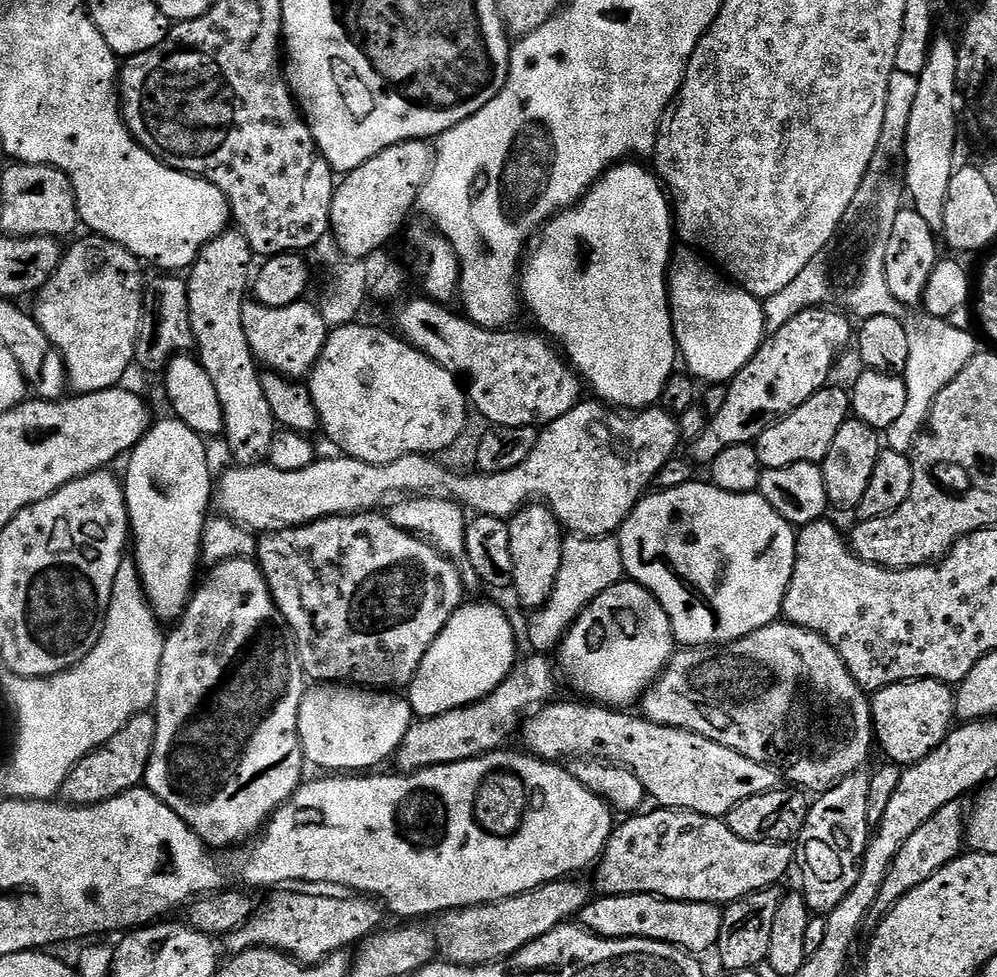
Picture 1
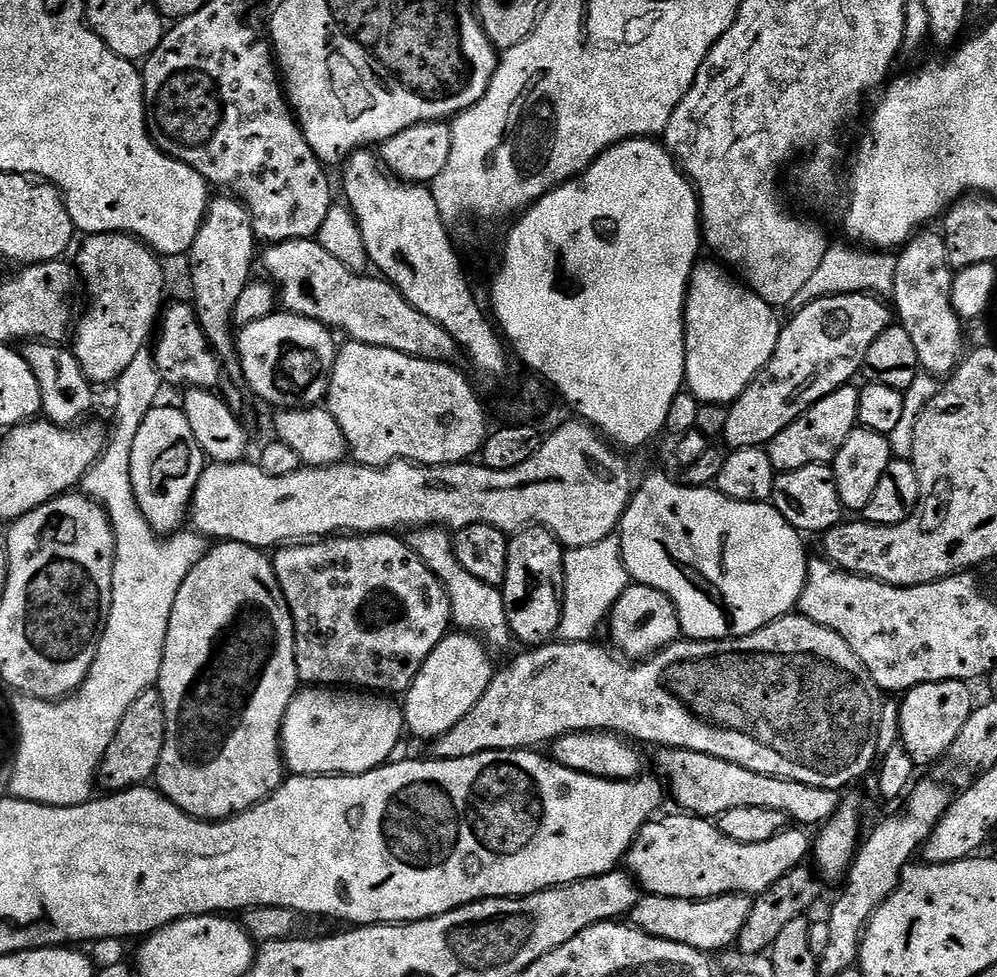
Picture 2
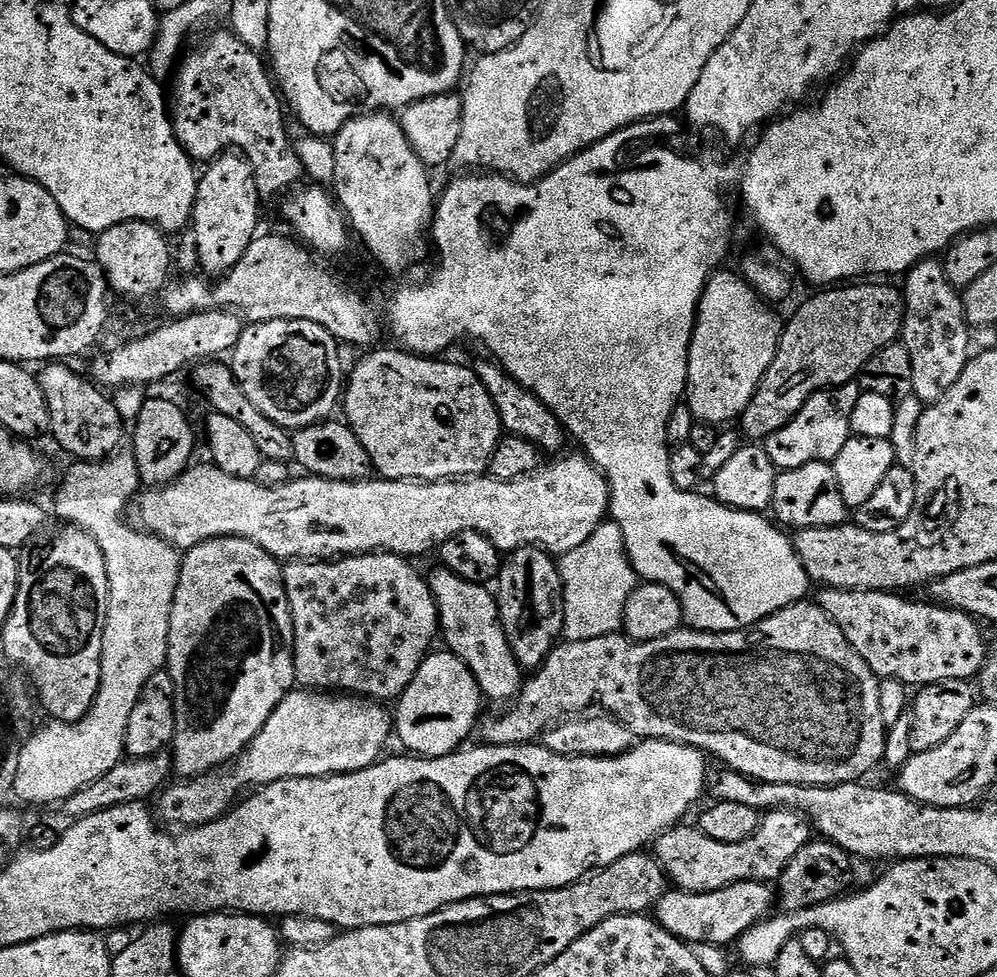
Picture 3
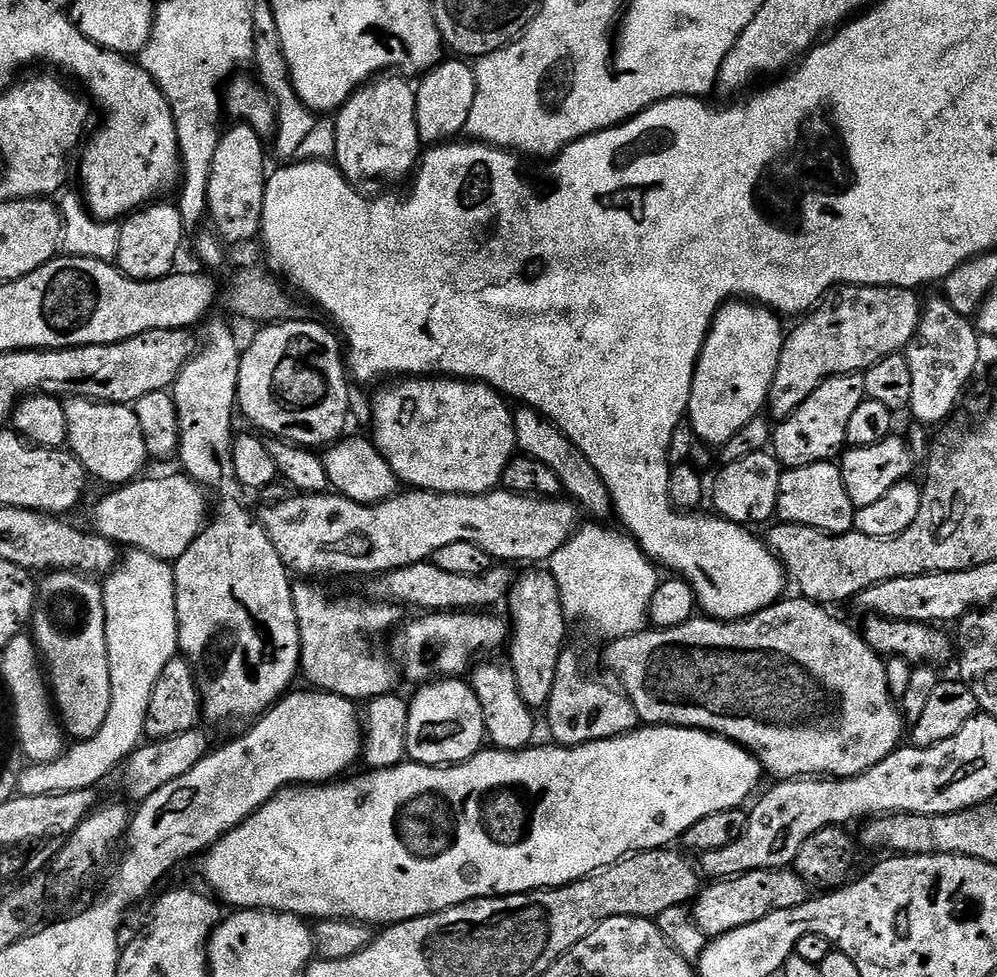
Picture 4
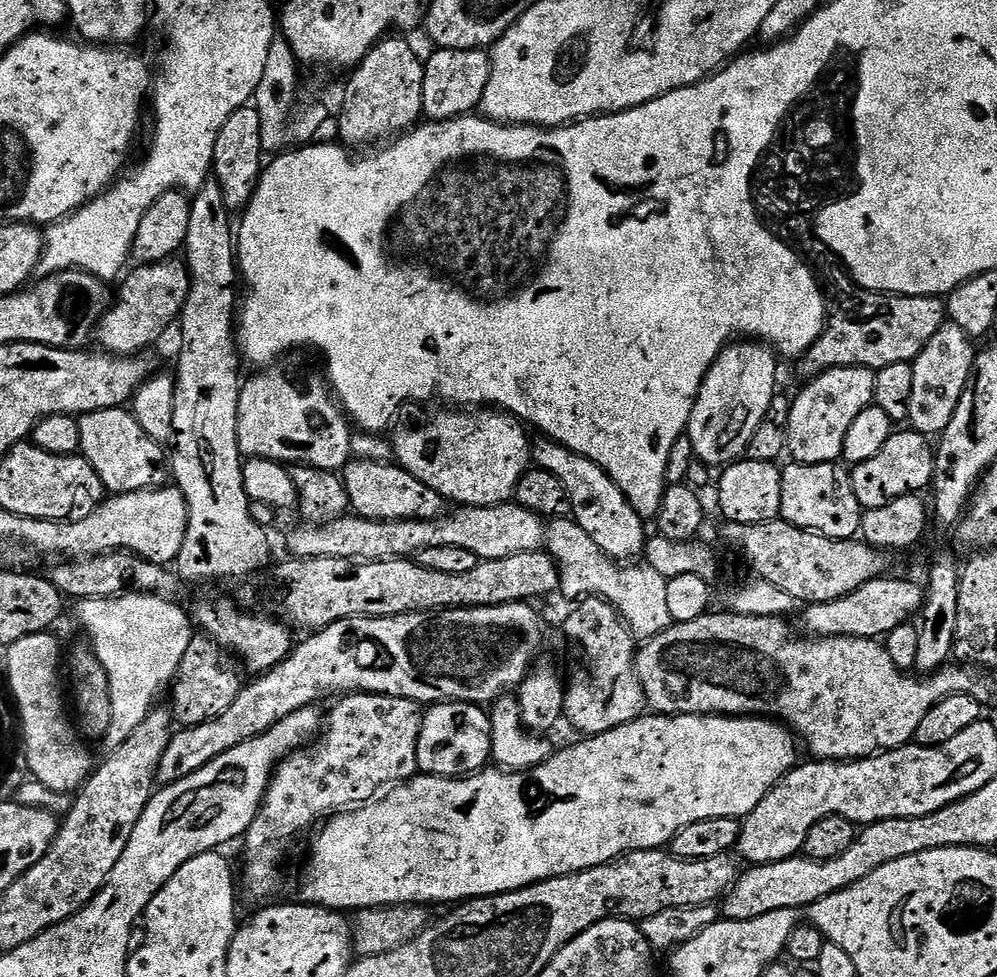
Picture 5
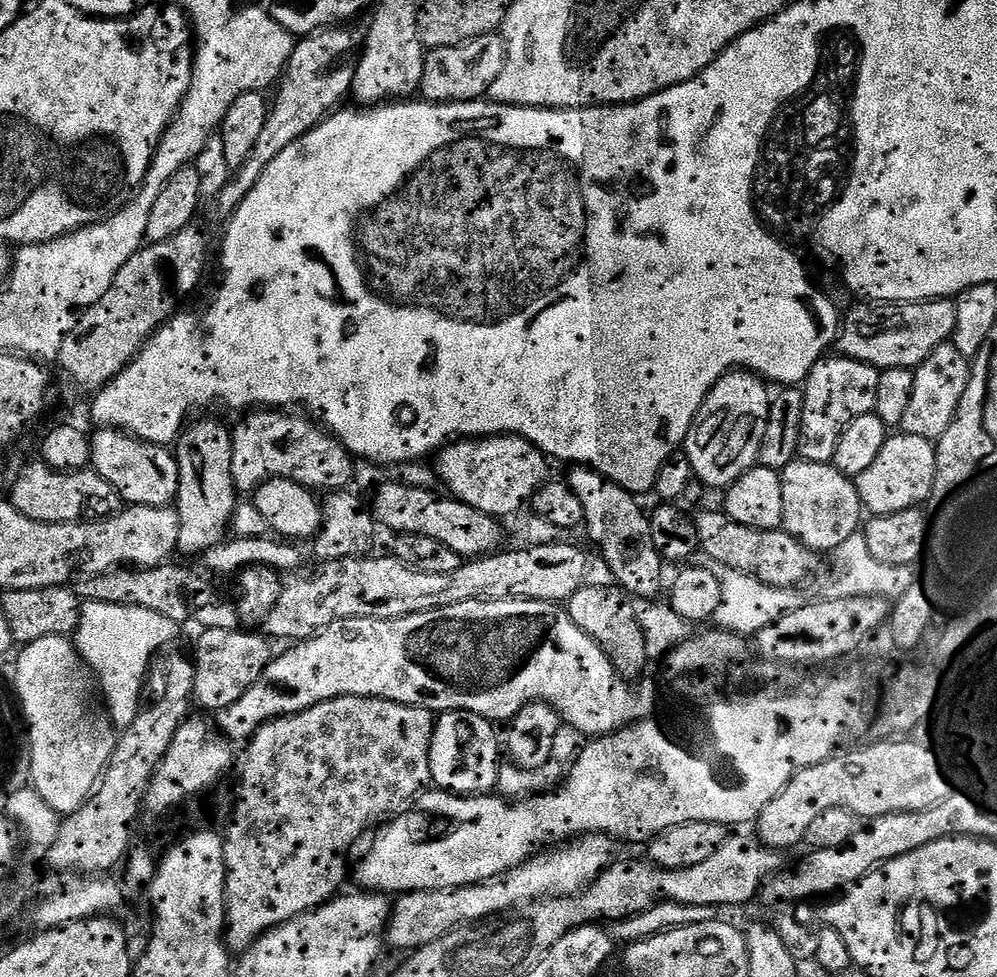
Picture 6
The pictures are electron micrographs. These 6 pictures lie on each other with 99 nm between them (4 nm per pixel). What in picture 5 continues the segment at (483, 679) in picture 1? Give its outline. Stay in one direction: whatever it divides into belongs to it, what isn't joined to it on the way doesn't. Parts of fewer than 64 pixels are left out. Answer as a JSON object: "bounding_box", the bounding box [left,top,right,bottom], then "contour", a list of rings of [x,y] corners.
{"bounding_box":[416,704,491,776],"contour":[[[433,704],[423,713],[417,736],[416,766],[429,776],[471,776],[491,761],[488,712],[478,704]]]}

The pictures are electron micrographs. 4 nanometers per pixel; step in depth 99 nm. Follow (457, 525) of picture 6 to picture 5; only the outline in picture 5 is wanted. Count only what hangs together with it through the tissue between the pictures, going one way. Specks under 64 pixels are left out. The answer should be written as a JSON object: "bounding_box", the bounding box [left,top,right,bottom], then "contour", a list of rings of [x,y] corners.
{"bounding_box":[342,458,446,520],"contour":[[[353,458],[342,469],[344,490],[348,495],[349,509],[363,520],[435,520],[446,512],[446,501],[443,496],[430,490],[422,482],[409,474],[407,470],[395,462],[379,464],[376,460],[359,460]]]}

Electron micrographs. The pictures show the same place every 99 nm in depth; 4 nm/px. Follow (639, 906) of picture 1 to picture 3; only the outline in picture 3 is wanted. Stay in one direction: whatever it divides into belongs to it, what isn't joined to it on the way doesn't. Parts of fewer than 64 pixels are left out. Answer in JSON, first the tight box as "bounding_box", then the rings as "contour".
{"bounding_box":[654,882,774,946],"contour":[[[734,882],[713,892],[669,890],[654,909],[654,919],[670,935],[689,946],[696,944],[732,944],[773,911],[774,888],[768,882]]]}

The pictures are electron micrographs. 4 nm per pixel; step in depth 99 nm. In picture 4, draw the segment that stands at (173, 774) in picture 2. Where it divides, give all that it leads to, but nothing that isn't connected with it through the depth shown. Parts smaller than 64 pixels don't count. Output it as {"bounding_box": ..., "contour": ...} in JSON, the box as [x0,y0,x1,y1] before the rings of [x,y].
{"bounding_box":[174,496,300,721],"contour":[[[228,496],[217,508],[215,505],[210,522],[205,523],[186,554],[175,561],[174,571],[178,648],[196,678],[203,719],[251,721],[268,712],[293,687],[292,679],[300,672],[300,635],[292,601],[293,581],[288,567],[278,558],[268,531],[255,515],[251,516],[244,509],[242,501]]]}

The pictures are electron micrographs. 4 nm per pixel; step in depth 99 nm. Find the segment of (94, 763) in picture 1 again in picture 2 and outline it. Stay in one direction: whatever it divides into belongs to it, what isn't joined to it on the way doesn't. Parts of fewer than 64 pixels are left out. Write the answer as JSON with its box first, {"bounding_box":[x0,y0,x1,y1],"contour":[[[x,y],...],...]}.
{"bounding_box":[98,690,166,793],"contour":[[[149,690],[134,698],[126,718],[118,726],[98,773],[101,781],[108,780],[109,793],[144,786],[155,777],[158,758],[162,758],[162,742],[166,738],[166,714],[159,691]]]}

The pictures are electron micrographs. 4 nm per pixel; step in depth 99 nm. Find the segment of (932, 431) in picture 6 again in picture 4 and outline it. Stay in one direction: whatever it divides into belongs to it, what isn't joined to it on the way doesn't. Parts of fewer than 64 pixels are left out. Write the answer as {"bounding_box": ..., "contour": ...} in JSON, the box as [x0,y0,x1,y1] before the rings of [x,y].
{"bounding_box":[906,298,981,425],"contour":[[[945,298],[923,305],[918,330],[908,344],[906,355],[910,366],[910,402],[908,408],[917,425],[940,424],[960,400],[964,387],[976,372],[980,360],[981,337],[976,325],[963,316]]]}

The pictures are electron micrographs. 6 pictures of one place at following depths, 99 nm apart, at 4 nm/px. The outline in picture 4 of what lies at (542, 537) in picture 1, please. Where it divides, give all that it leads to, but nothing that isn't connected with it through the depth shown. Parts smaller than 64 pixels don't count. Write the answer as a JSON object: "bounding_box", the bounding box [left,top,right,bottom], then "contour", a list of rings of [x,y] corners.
{"bounding_box":[507,570,570,709],"contour":[[[541,570],[541,572],[524,572],[521,576],[517,575],[508,590],[507,604],[510,649],[512,648],[510,666],[518,682],[518,694],[522,696],[522,702],[528,708],[543,709],[554,690],[558,658],[566,644],[564,635],[570,631],[570,625],[564,619],[558,586],[554,582],[552,573]]]}

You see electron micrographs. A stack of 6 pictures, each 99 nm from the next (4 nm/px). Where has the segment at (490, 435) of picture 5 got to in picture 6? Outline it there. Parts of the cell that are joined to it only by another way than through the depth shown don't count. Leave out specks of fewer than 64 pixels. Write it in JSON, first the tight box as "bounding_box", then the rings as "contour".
{"bounding_box":[434,436,549,518],"contour":[[[482,436],[479,438],[460,438],[449,442],[435,453],[434,476],[445,484],[447,495],[460,500],[466,506],[474,506],[474,510],[482,510],[482,514],[505,518],[512,516],[520,507],[527,505],[541,484],[549,479],[548,464],[544,453],[521,436]]]}

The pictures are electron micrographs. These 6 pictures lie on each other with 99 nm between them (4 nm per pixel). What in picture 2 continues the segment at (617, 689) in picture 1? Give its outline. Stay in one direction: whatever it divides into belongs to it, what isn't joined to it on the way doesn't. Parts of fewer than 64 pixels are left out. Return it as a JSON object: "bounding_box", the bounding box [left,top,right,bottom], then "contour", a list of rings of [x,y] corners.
{"bounding_box":[606,583,681,658],"contour":[[[637,583],[628,587],[622,598],[618,598],[618,602],[612,607],[611,616],[606,621],[606,632],[607,628],[612,635],[611,647],[628,658],[651,658],[673,644],[681,635],[678,614],[670,598],[666,598],[666,594],[658,590]]]}

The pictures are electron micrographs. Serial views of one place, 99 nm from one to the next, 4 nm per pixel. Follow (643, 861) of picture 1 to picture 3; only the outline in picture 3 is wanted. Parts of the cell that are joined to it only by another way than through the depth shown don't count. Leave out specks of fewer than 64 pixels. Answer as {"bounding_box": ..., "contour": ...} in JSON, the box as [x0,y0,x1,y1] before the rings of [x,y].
{"bounding_box":[654,810,814,892],"contour":[[[773,810],[761,819],[758,830],[746,842],[714,842],[714,838],[706,838],[699,827],[684,828],[677,826],[668,829],[654,841],[656,861],[664,868],[664,875],[679,891],[682,892],[713,892],[722,890],[734,882],[776,882],[786,870],[790,858],[802,850],[809,840],[813,839],[814,829],[801,813],[791,810]]]}

